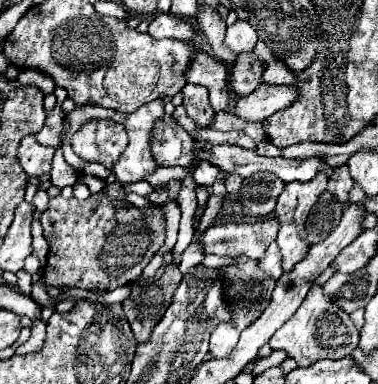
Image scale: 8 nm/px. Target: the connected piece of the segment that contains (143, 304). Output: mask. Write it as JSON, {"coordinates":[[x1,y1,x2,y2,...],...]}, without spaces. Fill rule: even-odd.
{"coordinates":[[172,261,164,265,162,277,154,279,138,277,136,281,130,283,130,295,124,299,122,307,138,343,148,341,152,327,162,319,164,311,170,307,172,295,180,279,182,273,178,265],[144,283,154,283,154,285,144,285]]}

